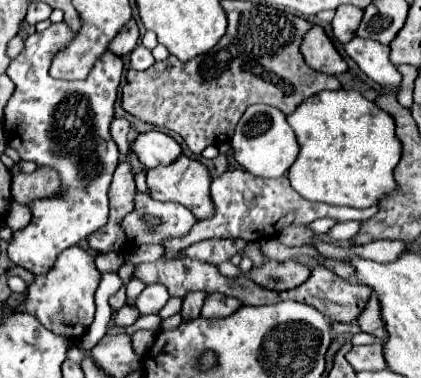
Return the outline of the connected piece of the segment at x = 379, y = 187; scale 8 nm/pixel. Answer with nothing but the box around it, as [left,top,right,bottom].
[287,90,401,208]

